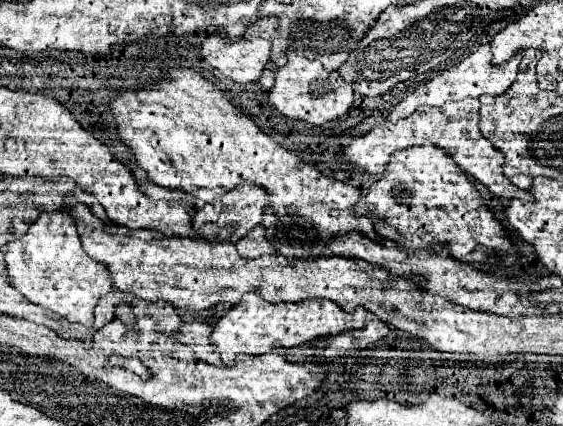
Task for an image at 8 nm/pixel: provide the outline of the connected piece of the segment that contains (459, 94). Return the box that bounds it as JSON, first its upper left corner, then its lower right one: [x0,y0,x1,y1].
[445,41,523,101]

